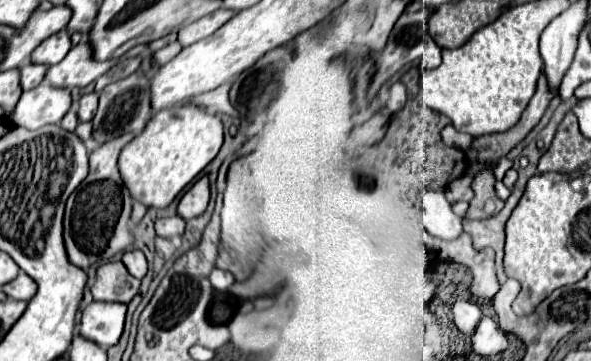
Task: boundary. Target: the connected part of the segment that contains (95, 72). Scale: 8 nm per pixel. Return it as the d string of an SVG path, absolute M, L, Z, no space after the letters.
M81 41L79 45L71 47L67 57L59 61L59 65L51 65L43 83L49 83L53 87L85 87L91 81L99 79L103 73L107 73L111 67L115 67L119 59L115 61L95 61L91 57L91 47L87 41Z

